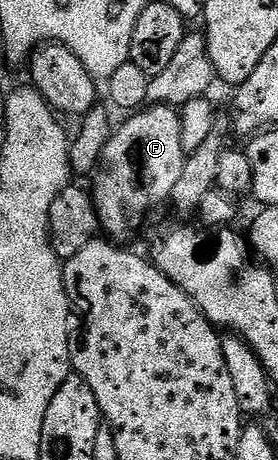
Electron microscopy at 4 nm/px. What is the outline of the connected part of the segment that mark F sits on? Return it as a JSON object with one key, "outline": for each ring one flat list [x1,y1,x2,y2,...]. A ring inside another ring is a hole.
{"outline":[[150,105,127,117,130,118,110,134,110,142,102,152,98,182,92,188,101,232,118,243,129,242,126,240,137,235,146,216,157,205,170,201,188,156,180,143,182,118,175,106]]}

